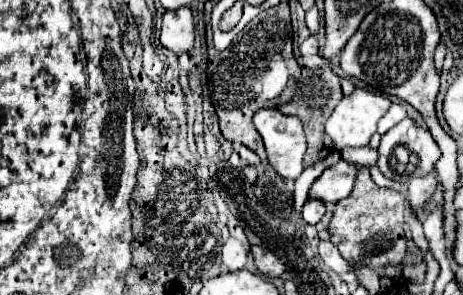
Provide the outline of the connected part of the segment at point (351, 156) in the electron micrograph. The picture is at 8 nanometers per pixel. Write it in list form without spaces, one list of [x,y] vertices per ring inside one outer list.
[[[364,145],[364,147],[344,147],[340,151],[340,155],[346,159],[346,161],[352,161],[360,167],[370,167],[370,165],[376,165],[376,149],[372,149],[370,145]]]

